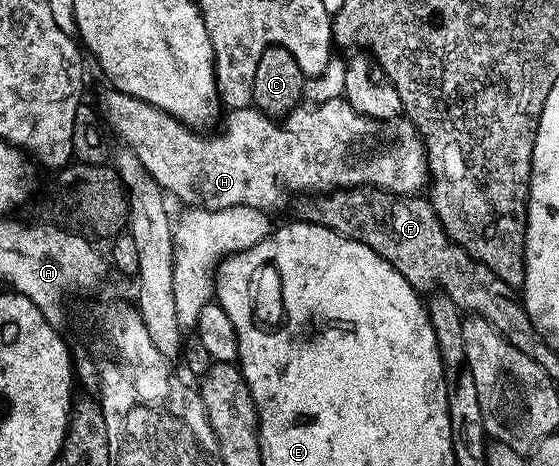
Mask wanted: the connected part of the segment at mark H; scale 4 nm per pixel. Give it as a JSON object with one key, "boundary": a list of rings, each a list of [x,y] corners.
{"boundary":[[[111,86],[105,89],[98,108],[111,135],[113,132],[124,143],[121,145],[136,155],[138,162],[146,166],[154,182],[158,182],[169,197],[177,196],[181,205],[190,208],[208,208],[213,212],[234,206],[254,206],[275,214],[279,208],[287,206],[295,192],[327,194],[342,188],[371,186],[395,192],[398,196],[414,196],[423,193],[430,184],[428,151],[412,123],[406,118],[375,120],[363,116],[343,98],[301,106],[280,119],[262,114],[254,106],[234,108],[223,117],[220,132],[205,134],[130,94]]]}

